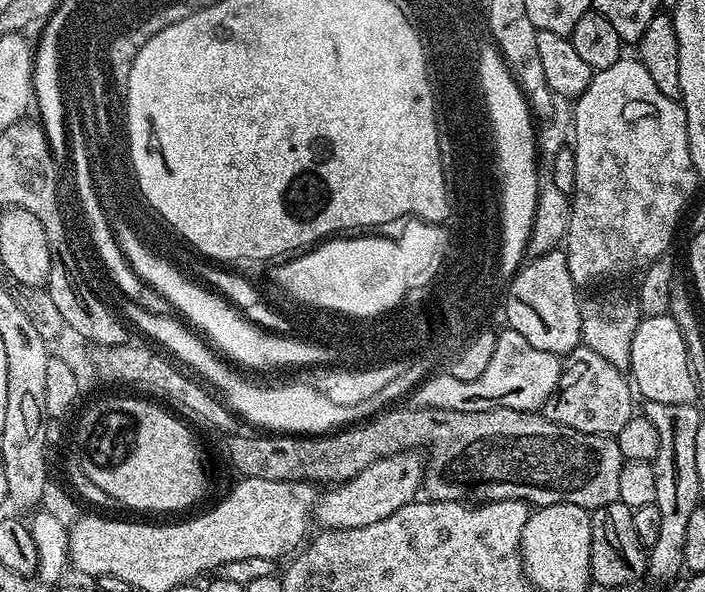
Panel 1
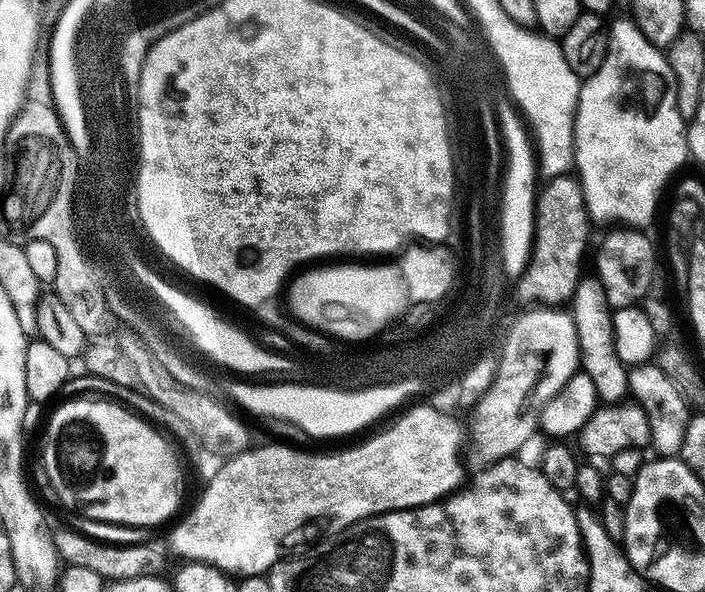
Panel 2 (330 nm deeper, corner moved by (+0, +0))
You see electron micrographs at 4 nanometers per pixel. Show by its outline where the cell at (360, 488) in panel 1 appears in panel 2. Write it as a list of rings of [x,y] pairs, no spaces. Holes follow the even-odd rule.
[[[548,309],[543,315],[531,316],[528,314],[527,319],[521,320],[520,324],[516,326],[516,331],[512,334],[511,343],[508,344],[504,359],[493,378],[492,385],[482,394],[470,413],[471,419],[474,421],[474,427],[471,431],[475,437],[471,451],[475,458],[477,456],[481,460],[479,463],[487,466],[498,460],[515,457],[522,442],[526,442],[526,438],[534,435],[534,429],[538,424],[534,412],[528,409],[528,399],[532,396],[536,406],[543,405],[544,401],[549,400],[553,394],[560,391],[565,381],[576,375],[579,368],[580,347],[576,345],[576,327],[567,311]]]

